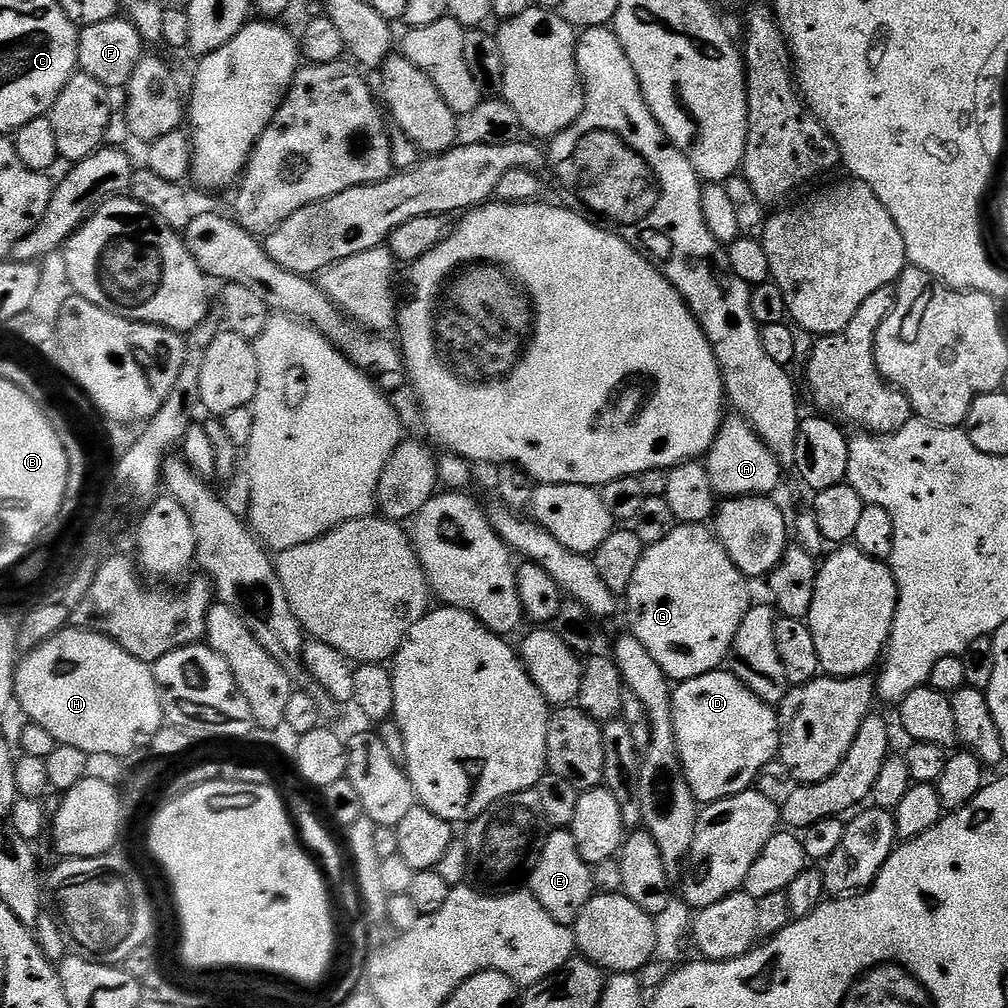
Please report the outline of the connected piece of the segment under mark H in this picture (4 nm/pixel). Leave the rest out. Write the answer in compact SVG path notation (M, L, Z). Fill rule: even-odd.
M66 626L62 631L55 632L47 642L39 644L27 653L28 656L19 661L16 666L16 691L14 693L15 703L20 704L22 711L28 715L27 719L31 723L42 726L42 730L46 730L49 734L54 734L57 744L65 744L66 746L78 746L78 750L86 750L89 757L96 756L117 756L123 758L141 747L140 739L151 738L160 728L166 724L164 719L164 707L160 701L160 691L156 685L156 673L147 664L143 664L138 658L134 658L130 654L126 654L126 650L122 650L122 646L118 646L109 636L102 632L93 632L87 628L74 628Z

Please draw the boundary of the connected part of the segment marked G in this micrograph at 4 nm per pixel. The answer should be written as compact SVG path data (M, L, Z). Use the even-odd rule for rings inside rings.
M677 523L676 528L662 538L662 542L645 547L638 570L634 570L634 578L630 578L626 599L628 620L632 623L631 635L636 636L646 650L650 650L650 658L662 666L669 681L679 682L715 672L727 661L734 634L738 634L738 626L742 626L742 618L750 607L748 584L749 577L742 575L738 566L730 562L711 527Z

